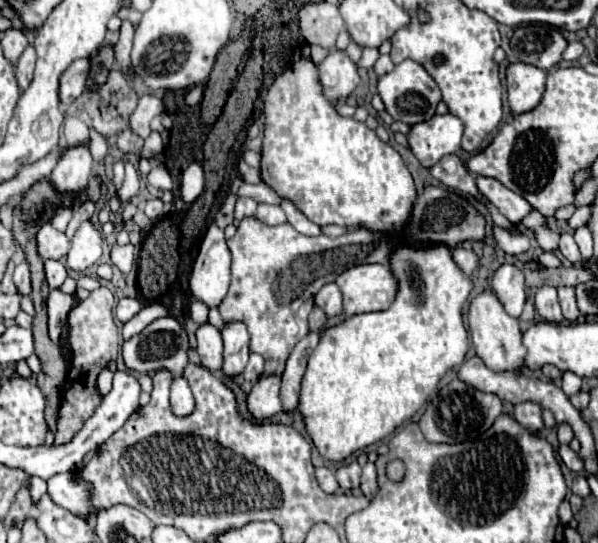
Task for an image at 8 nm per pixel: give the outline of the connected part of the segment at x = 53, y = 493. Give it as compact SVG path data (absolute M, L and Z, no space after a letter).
M56 474L48 480L48 496L54 504L74 512L80 518L88 518L92 506L92 486L74 474Z

